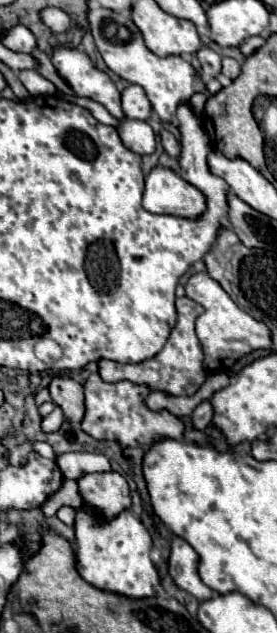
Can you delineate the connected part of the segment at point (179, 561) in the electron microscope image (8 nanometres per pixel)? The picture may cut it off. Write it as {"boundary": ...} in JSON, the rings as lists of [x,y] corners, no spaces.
{"boundary":[[[173,537],[171,557],[169,557],[169,573],[171,573],[173,581],[181,589],[195,595],[199,601],[207,601],[215,595],[215,591],[209,589],[201,581],[201,577],[197,573],[197,565],[199,565],[199,555],[195,553],[195,549],[181,537]]]}

